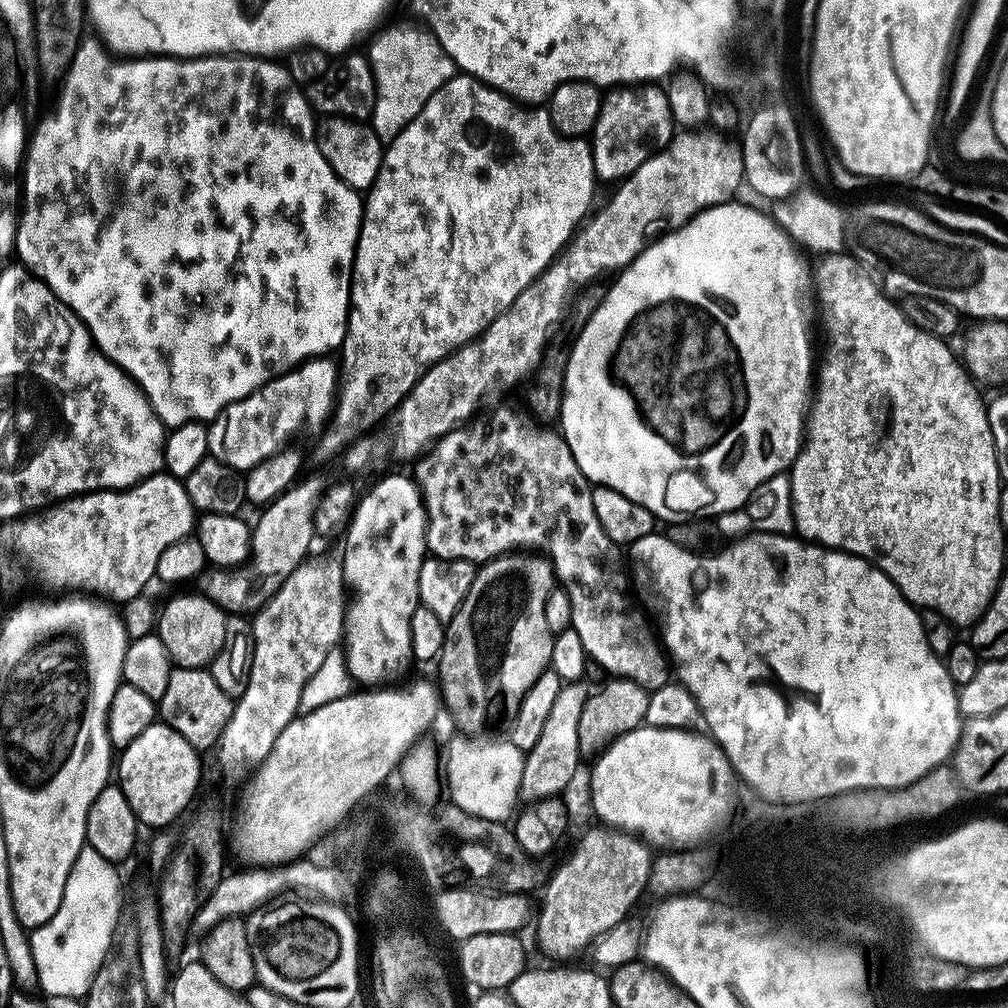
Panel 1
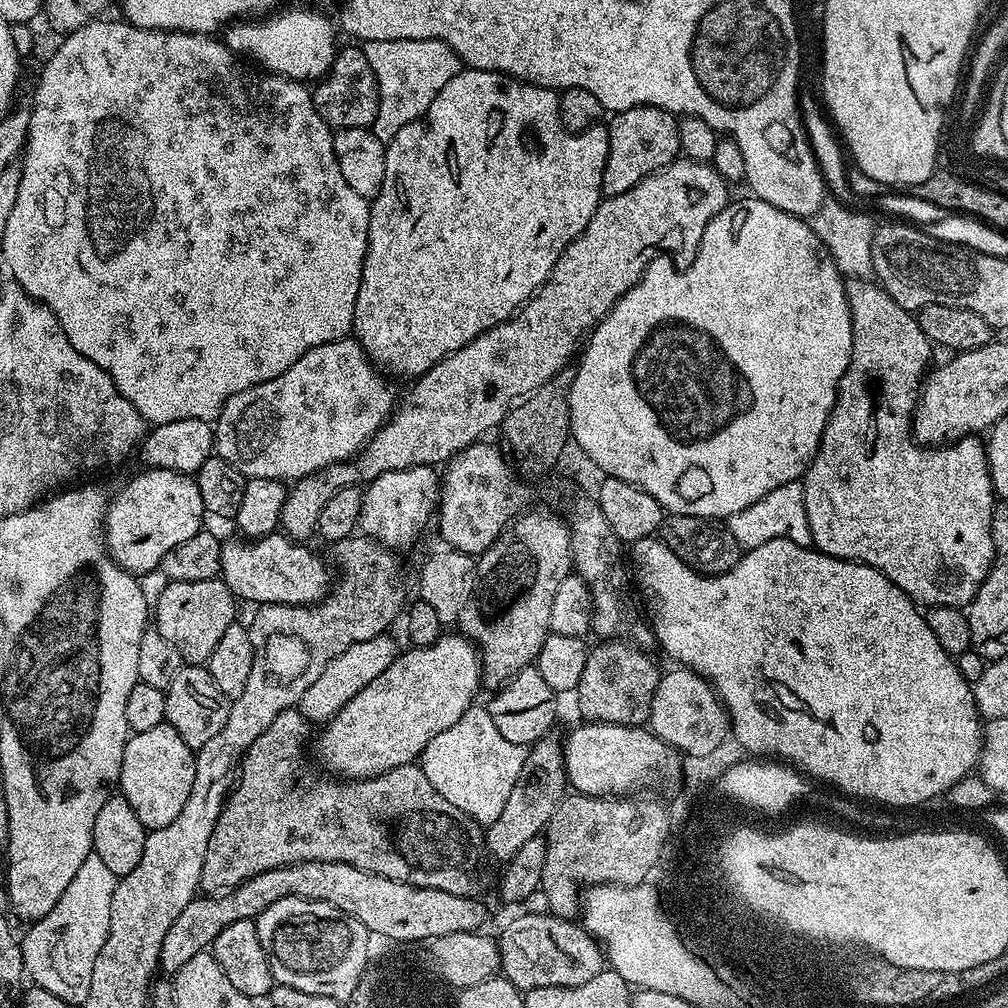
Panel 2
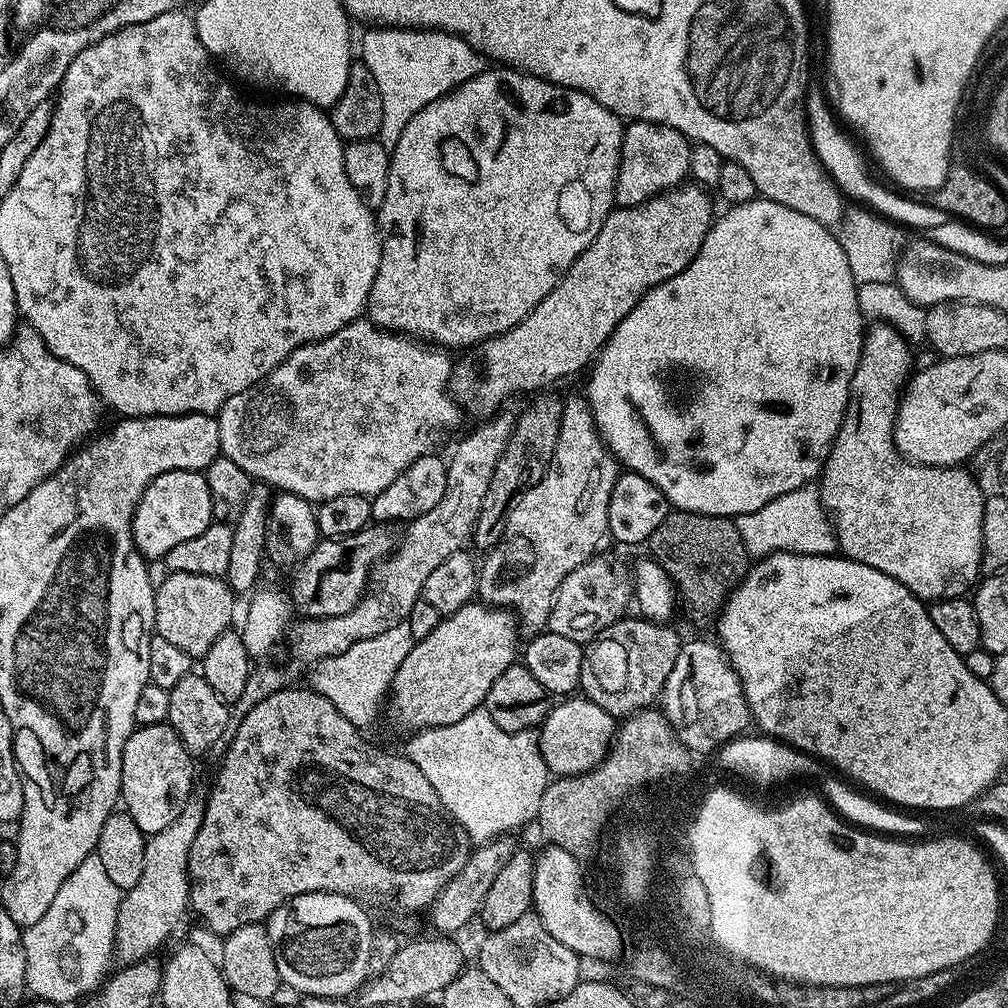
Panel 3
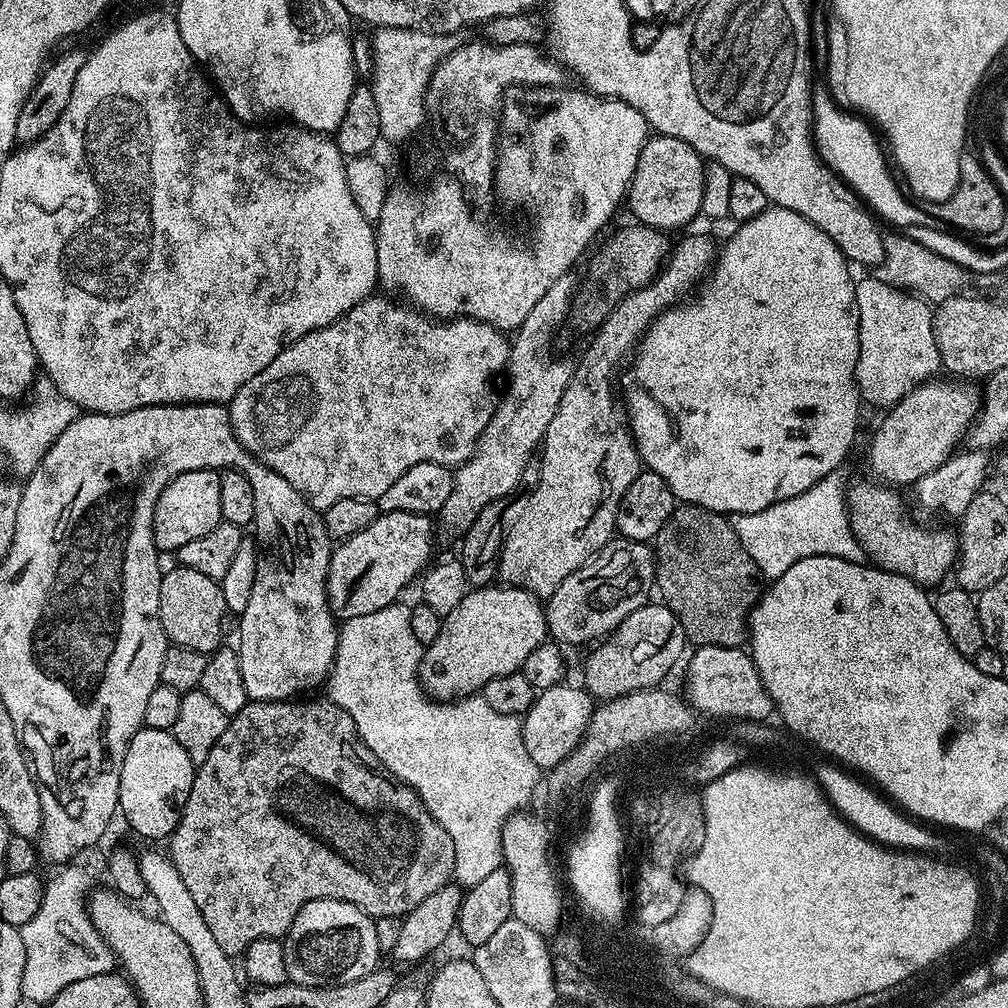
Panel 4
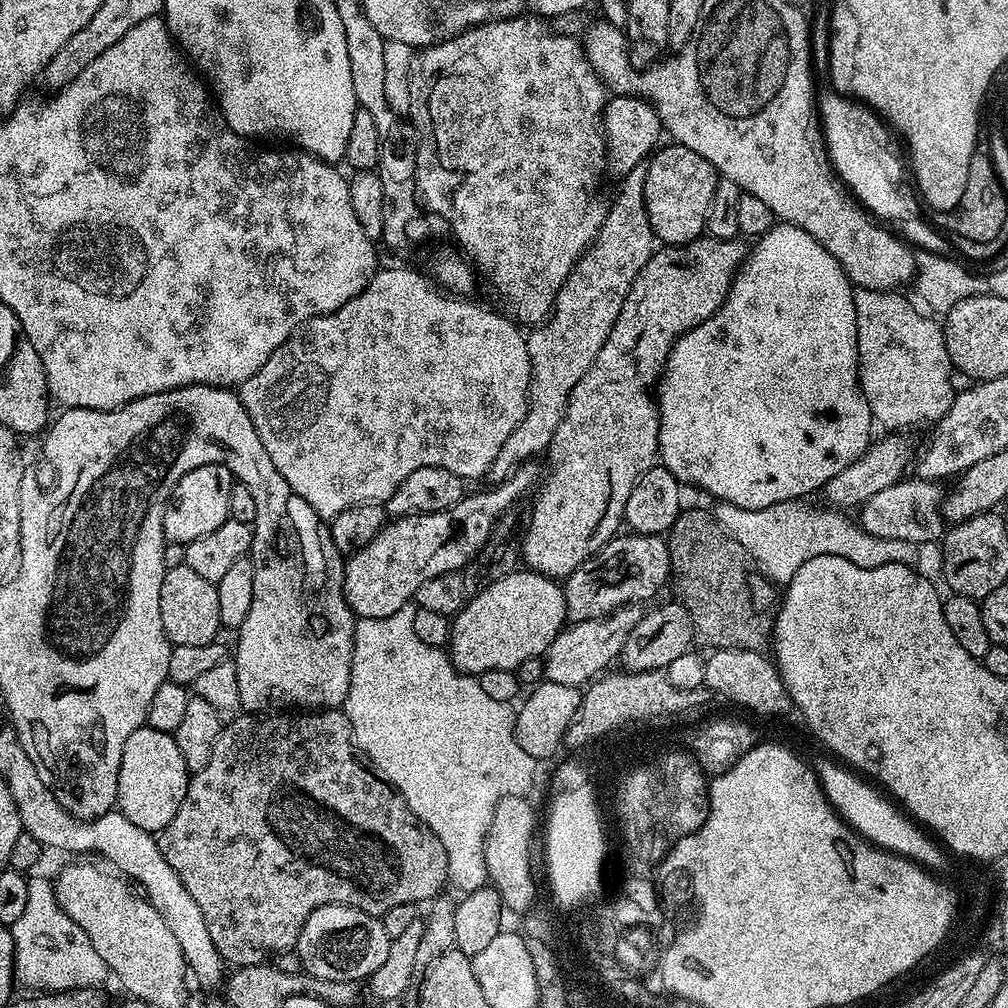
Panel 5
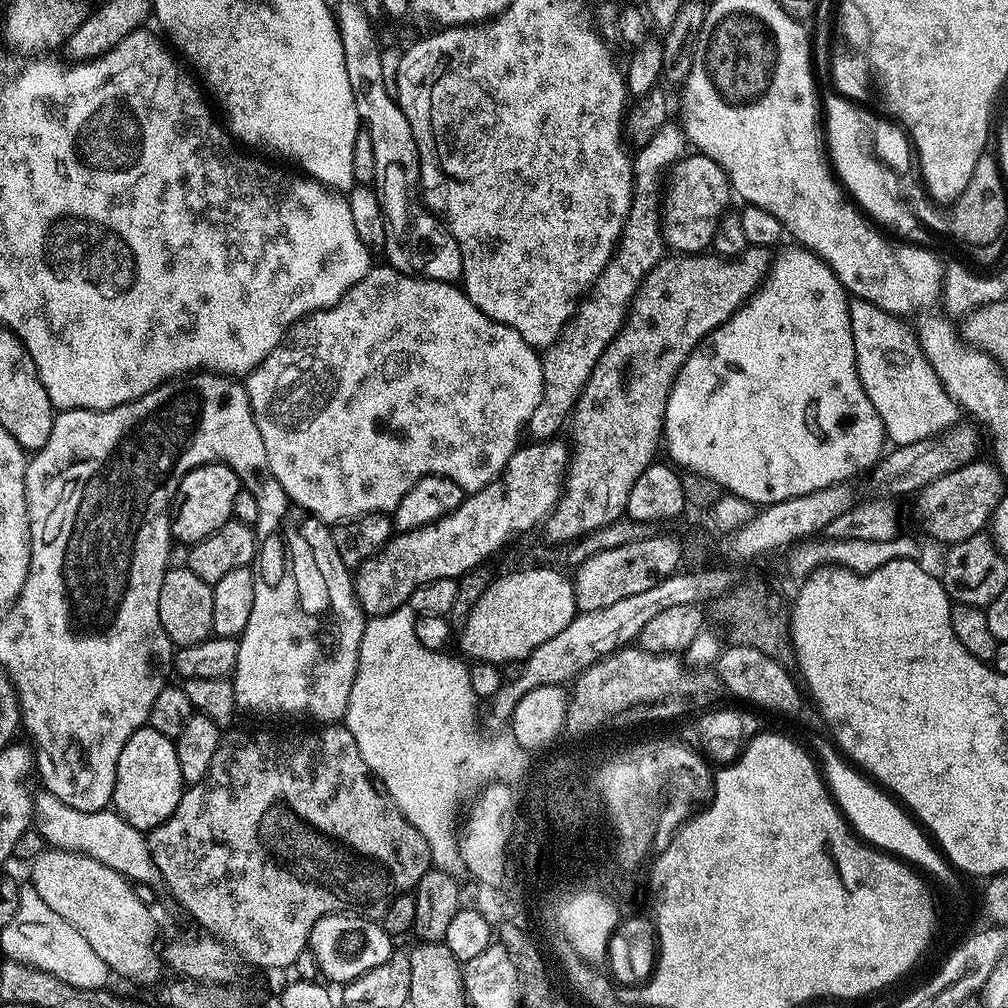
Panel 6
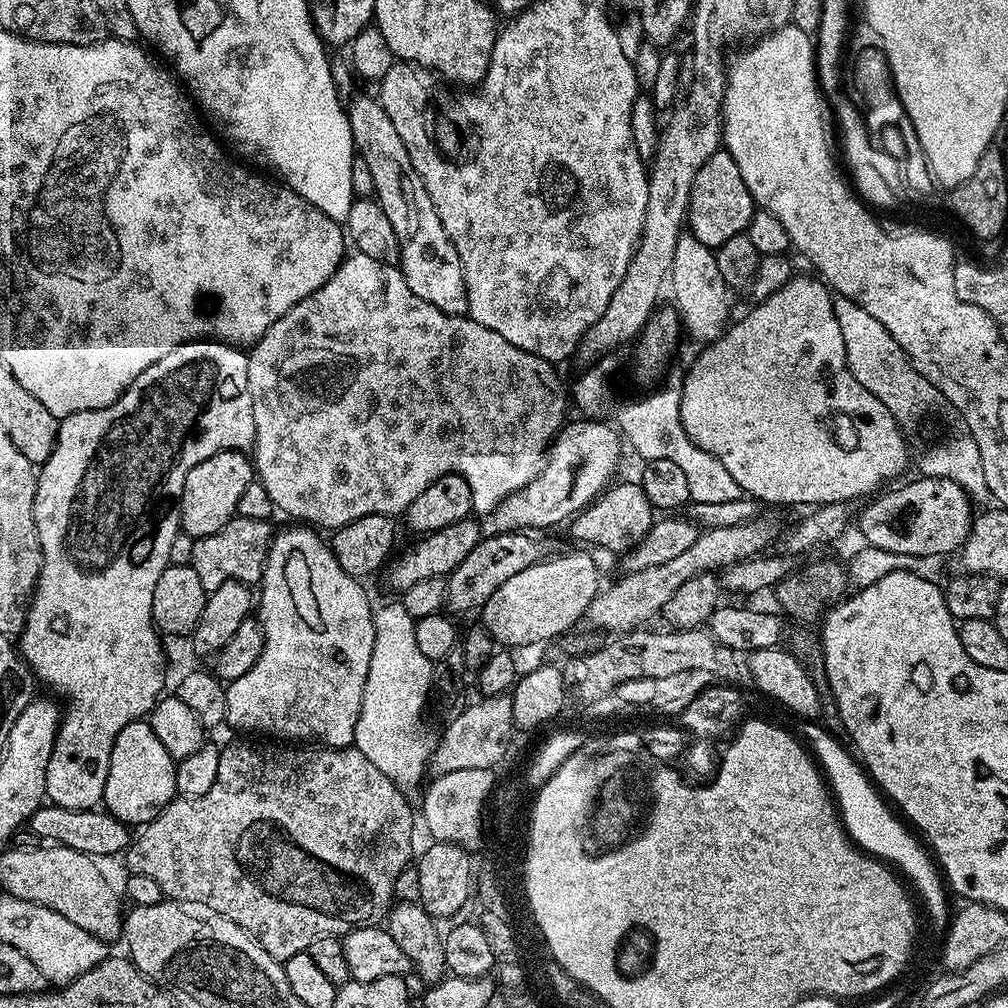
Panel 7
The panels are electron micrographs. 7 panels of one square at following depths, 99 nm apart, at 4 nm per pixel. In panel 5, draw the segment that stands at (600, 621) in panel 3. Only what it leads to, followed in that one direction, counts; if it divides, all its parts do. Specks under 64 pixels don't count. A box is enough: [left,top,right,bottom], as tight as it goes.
[563,535,671,621]

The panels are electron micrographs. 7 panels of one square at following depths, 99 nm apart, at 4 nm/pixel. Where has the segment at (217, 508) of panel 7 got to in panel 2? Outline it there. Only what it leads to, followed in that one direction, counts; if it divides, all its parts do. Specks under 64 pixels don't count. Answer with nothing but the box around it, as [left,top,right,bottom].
[102,468,206,577]

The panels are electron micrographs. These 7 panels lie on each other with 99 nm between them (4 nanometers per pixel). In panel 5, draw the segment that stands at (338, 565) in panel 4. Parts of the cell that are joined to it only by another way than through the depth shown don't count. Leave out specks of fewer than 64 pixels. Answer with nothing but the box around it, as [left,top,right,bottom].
[344,462,541,620]

